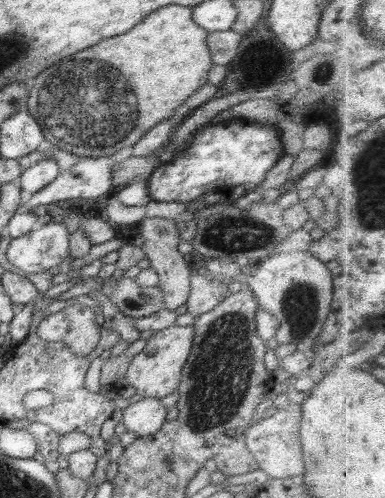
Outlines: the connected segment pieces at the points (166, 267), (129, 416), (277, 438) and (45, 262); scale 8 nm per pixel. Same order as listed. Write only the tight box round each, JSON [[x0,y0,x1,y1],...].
[[139,218,194,310],[123,398,167,436],[242,406,306,479],[6,222,70,275]]

